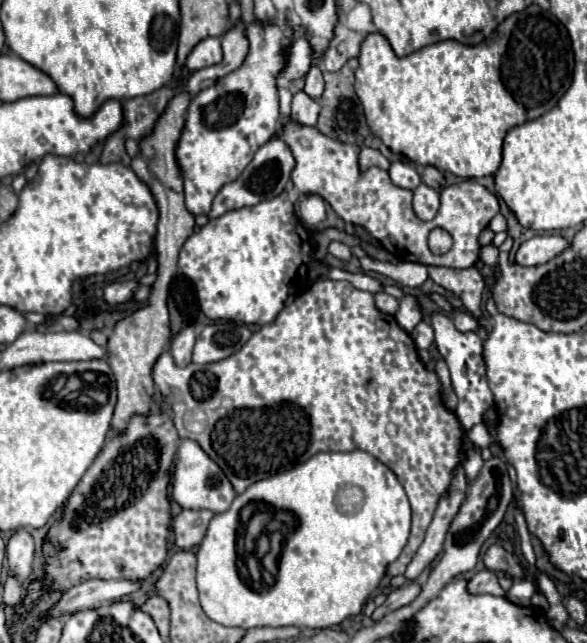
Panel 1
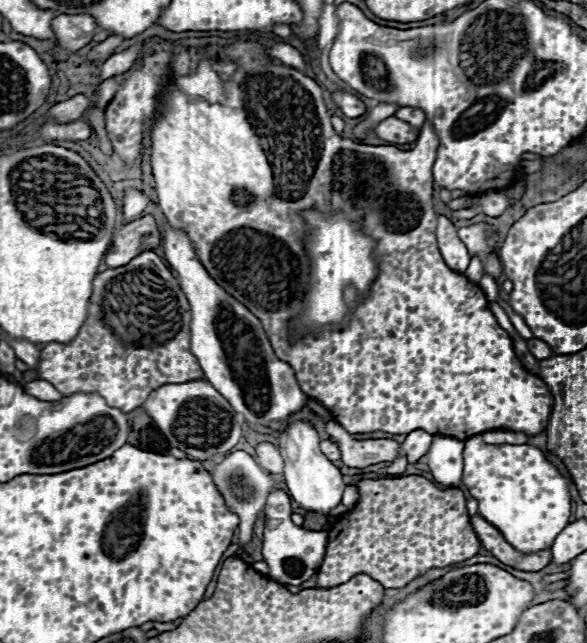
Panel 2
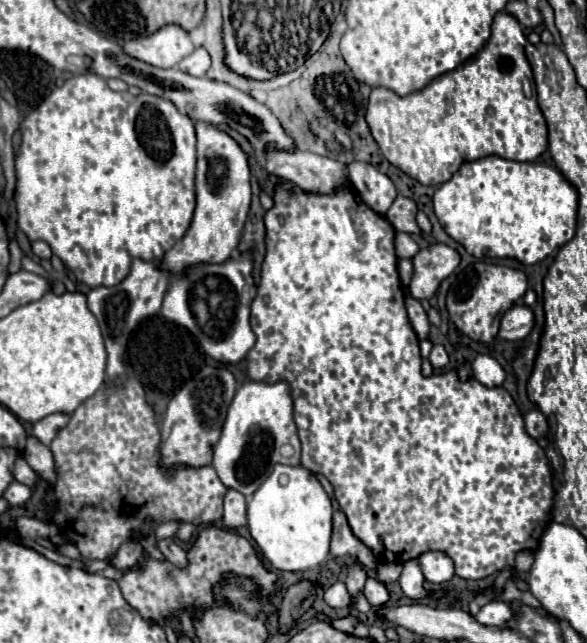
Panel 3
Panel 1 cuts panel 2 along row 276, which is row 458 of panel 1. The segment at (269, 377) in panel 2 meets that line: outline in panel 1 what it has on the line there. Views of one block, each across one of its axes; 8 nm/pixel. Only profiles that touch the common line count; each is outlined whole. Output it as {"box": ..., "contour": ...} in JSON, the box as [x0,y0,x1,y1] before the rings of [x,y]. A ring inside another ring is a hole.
{"box":[172,440,236,512],"contour":[[[182,440],[178,454],[176,454],[176,470],[174,470],[174,488],[172,488],[172,500],[178,502],[182,508],[202,510],[208,508],[212,512],[224,512],[236,498],[236,492],[222,472],[222,468],[200,448],[194,440]]]}

